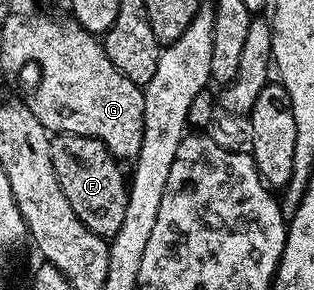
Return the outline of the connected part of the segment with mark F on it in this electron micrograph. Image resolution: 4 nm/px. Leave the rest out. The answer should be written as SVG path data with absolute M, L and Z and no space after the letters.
M59 134L50 141L49 147L59 188L63 188L63 196L67 196L71 212L75 212L75 216L79 216L79 220L91 232L111 240L123 225L123 212L127 212L129 195L127 178L121 175L118 160L101 140L87 136Z

